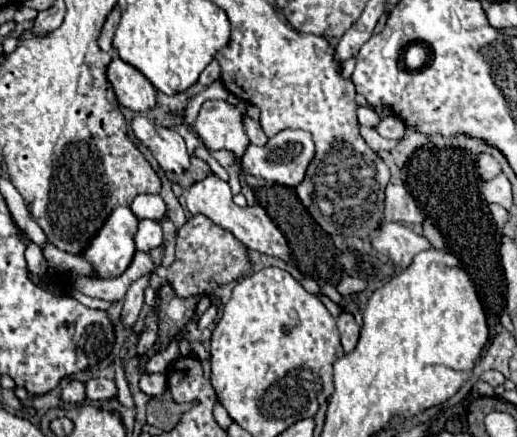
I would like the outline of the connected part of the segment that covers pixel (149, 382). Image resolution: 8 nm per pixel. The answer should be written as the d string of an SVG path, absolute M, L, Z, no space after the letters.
M146 374L140 378L140 388L150 396L162 396L166 392L166 376Z

